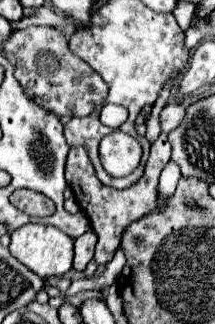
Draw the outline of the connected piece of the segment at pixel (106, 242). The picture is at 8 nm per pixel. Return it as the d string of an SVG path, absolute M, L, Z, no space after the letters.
M162 132L158 136L158 140L152 144L152 150L150 150L150 158L148 158L144 176L134 186L130 186L126 190L116 190L112 186L104 186L96 178L94 166L90 164L90 158L88 158L86 148L76 146L76 148L70 150L68 164L66 164L66 180L68 180L68 186L76 194L76 200L80 204L80 208L90 218L92 230L98 234L98 244L96 244L96 254L94 254L94 262L96 262L97 266L104 266L104 264L108 264L112 260L114 252L120 246L120 236L124 234L124 228L128 228L128 224L132 224L140 216L146 216L156 206L158 176L160 176L162 168L166 166L166 162L170 160L170 152L172 152L172 148L170 148L170 142L168 142L168 134Z

